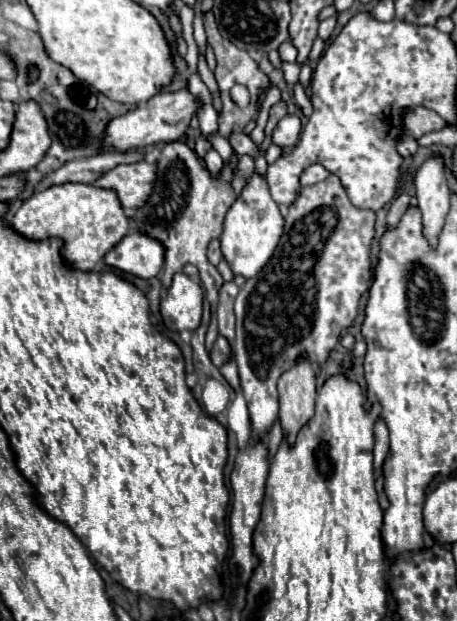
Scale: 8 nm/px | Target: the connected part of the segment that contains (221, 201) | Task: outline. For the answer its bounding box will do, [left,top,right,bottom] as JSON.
[130,141,236,309]

